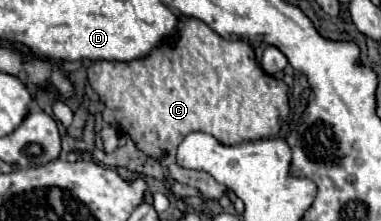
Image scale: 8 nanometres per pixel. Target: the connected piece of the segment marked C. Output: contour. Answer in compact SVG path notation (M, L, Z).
M199 19L179 21L179 41L175 47L165 43L155 51L151 51L147 59L135 59L129 63L95 61L89 67L87 77L89 77L89 85L95 89L95 93L101 97L105 105L103 119L109 125L121 127L141 153L159 161L169 171L171 179L199 189L207 199L221 199L227 187L217 183L211 175L203 175L193 169L185 169L177 165L175 151L179 143L193 131L209 133L221 145L237 145L245 141L275 137L289 115L289 97L287 97L289 87L283 81L271 75L265 75L259 69L255 51L249 47L249 43L223 39Z

